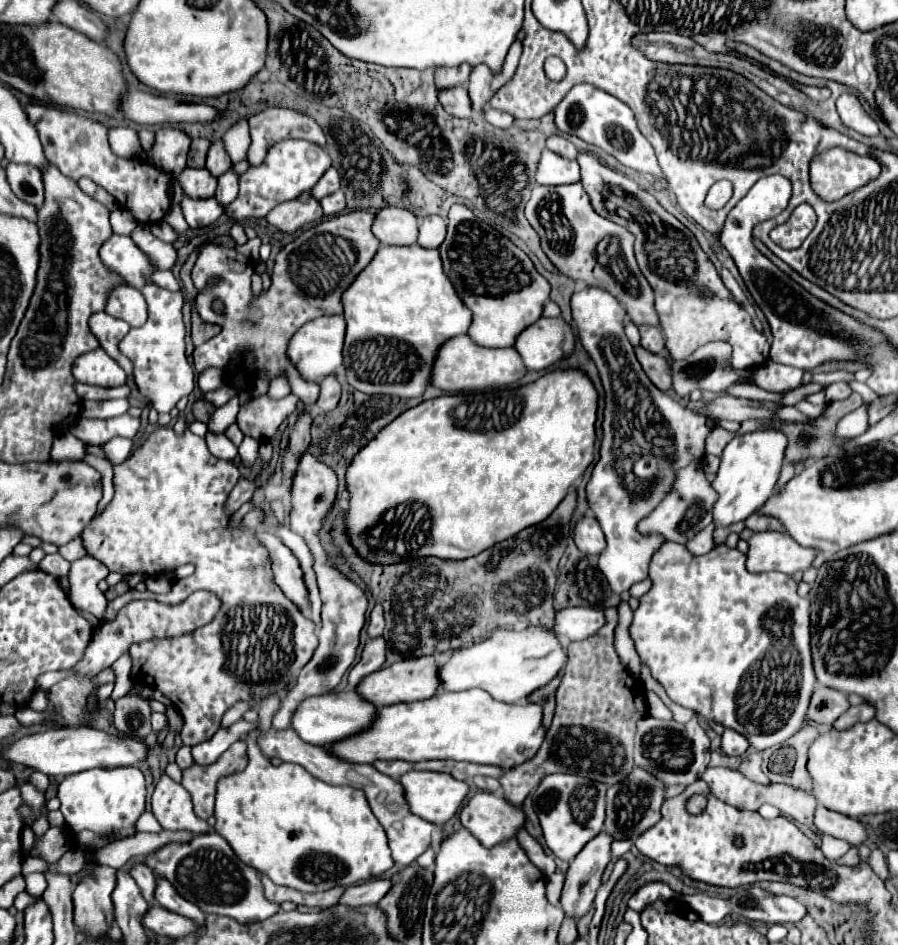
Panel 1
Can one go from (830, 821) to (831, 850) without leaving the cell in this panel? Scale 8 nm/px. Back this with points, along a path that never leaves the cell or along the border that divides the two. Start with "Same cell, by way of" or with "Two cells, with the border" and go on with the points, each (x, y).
Two cells, with the border (820, 834), (827, 834), (833, 836), (834, 838), (846, 840), (847, 843), (851, 844), (851, 846)

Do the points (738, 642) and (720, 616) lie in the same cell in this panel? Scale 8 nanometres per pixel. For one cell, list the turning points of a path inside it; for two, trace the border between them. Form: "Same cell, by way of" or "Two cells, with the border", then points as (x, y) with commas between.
Same cell, by way of (730, 627)

